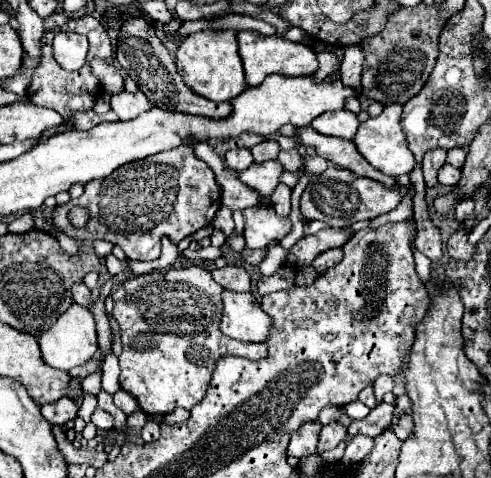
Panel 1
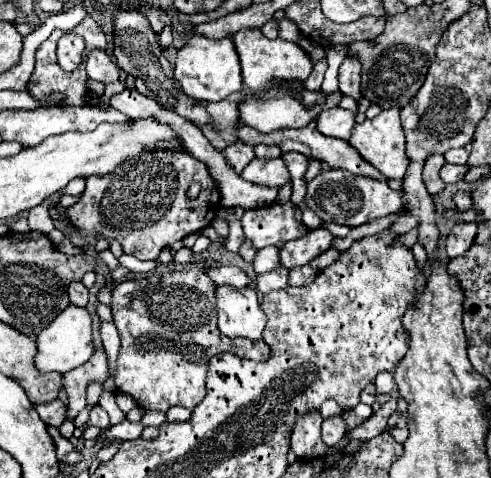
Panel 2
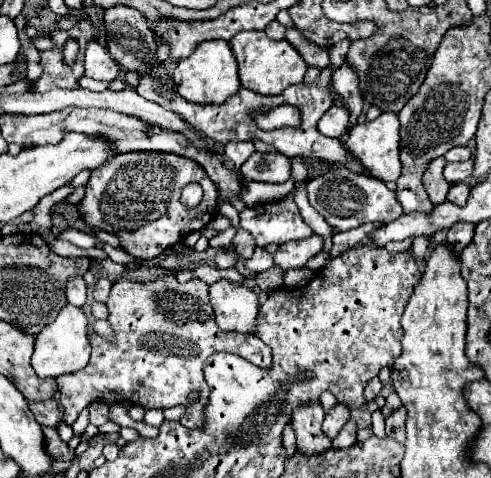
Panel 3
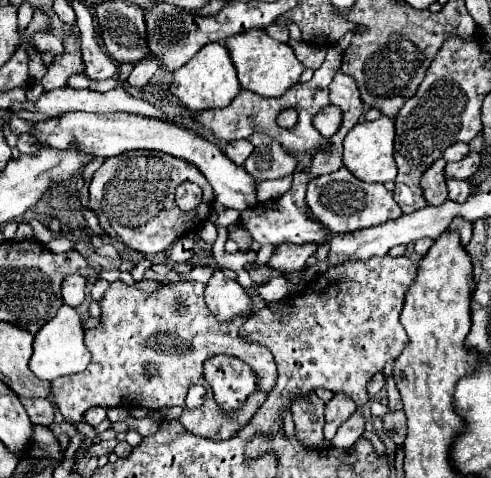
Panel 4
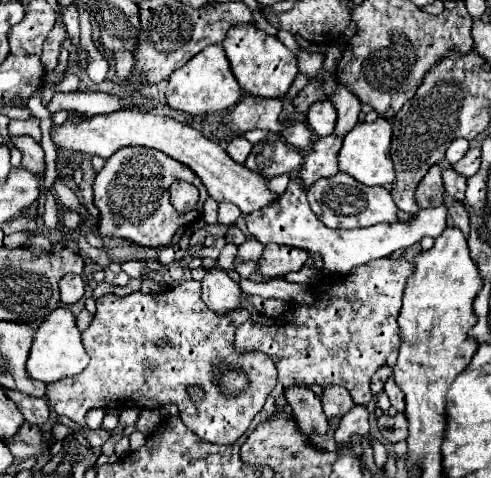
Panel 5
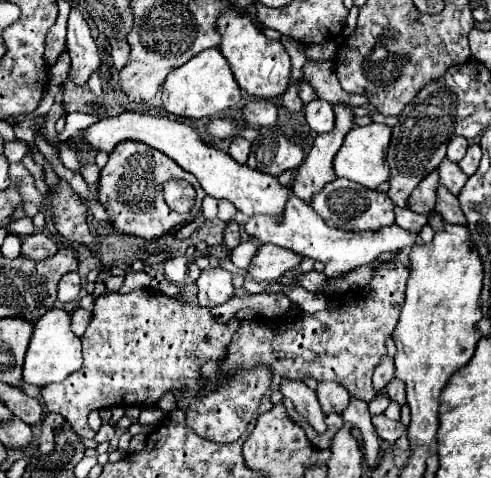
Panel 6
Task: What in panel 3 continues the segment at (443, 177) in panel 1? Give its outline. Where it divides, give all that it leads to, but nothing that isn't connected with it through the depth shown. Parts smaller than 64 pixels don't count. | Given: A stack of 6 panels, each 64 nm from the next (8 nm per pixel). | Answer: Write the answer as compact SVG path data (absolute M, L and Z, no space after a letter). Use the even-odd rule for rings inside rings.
M466 160L466 162L454 162L454 164L446 164L444 166L444 178L446 182L450 184L456 184L456 182L462 182L464 178L468 178L472 174L472 160Z

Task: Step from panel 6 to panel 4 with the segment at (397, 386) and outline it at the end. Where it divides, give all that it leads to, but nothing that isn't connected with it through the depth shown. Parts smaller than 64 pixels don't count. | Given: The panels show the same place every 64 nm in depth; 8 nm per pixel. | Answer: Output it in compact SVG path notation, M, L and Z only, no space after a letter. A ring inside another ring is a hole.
M388 378L388 410L402 410L402 400L400 400L400 392L394 386L394 380Z

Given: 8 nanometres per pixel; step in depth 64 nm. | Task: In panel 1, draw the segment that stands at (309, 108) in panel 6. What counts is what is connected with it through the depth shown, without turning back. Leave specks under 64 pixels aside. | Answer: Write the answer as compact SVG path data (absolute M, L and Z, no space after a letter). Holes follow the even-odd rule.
M334 110L334 112L324 112L310 124L316 132L326 134L326 136L338 136L344 140L352 140L356 130L358 130L358 118L350 110Z

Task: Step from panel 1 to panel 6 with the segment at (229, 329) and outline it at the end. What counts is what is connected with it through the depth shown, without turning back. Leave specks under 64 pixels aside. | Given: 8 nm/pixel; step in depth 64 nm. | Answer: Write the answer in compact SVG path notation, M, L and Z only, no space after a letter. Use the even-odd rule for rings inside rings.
M220 266L202 270L202 276L196 280L198 300L206 308L214 308L226 304L234 296L232 274Z

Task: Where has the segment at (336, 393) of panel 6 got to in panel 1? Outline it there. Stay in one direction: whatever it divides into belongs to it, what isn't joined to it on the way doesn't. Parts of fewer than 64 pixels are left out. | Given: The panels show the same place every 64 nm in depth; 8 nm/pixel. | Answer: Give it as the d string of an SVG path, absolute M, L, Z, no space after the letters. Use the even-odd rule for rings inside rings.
M332 422L328 426L322 426L320 440L318 440L318 454L336 448L346 436L346 428L340 422Z

